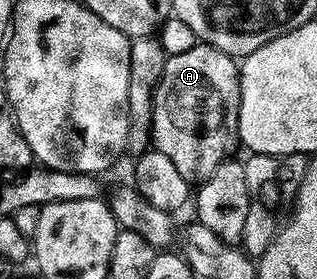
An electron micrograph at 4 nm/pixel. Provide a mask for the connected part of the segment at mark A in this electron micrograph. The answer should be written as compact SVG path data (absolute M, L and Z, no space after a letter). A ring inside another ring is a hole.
M197 42L186 54L168 57L152 103L152 144L190 182L209 180L240 144L238 64L222 50Z

